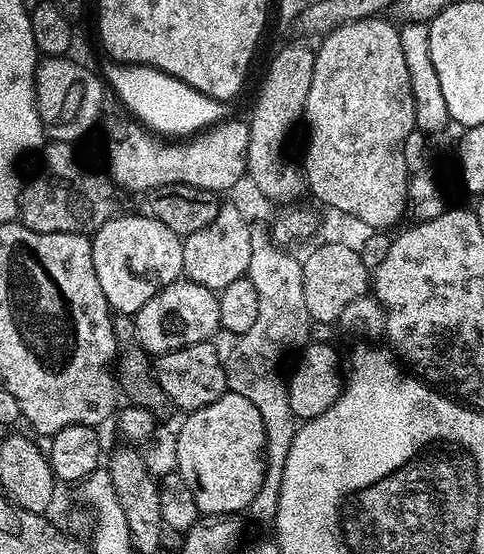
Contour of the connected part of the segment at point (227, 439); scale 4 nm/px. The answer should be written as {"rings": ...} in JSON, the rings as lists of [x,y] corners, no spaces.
{"rings":[[[230,391],[224,393],[221,399],[209,403],[209,407],[190,410],[183,417],[183,426],[176,439],[177,472],[181,479],[193,491],[193,499],[197,503],[200,514],[239,515],[241,511],[250,510],[257,491],[261,489],[263,476],[267,473],[265,450],[265,427],[261,413],[245,395],[237,395]]]}

